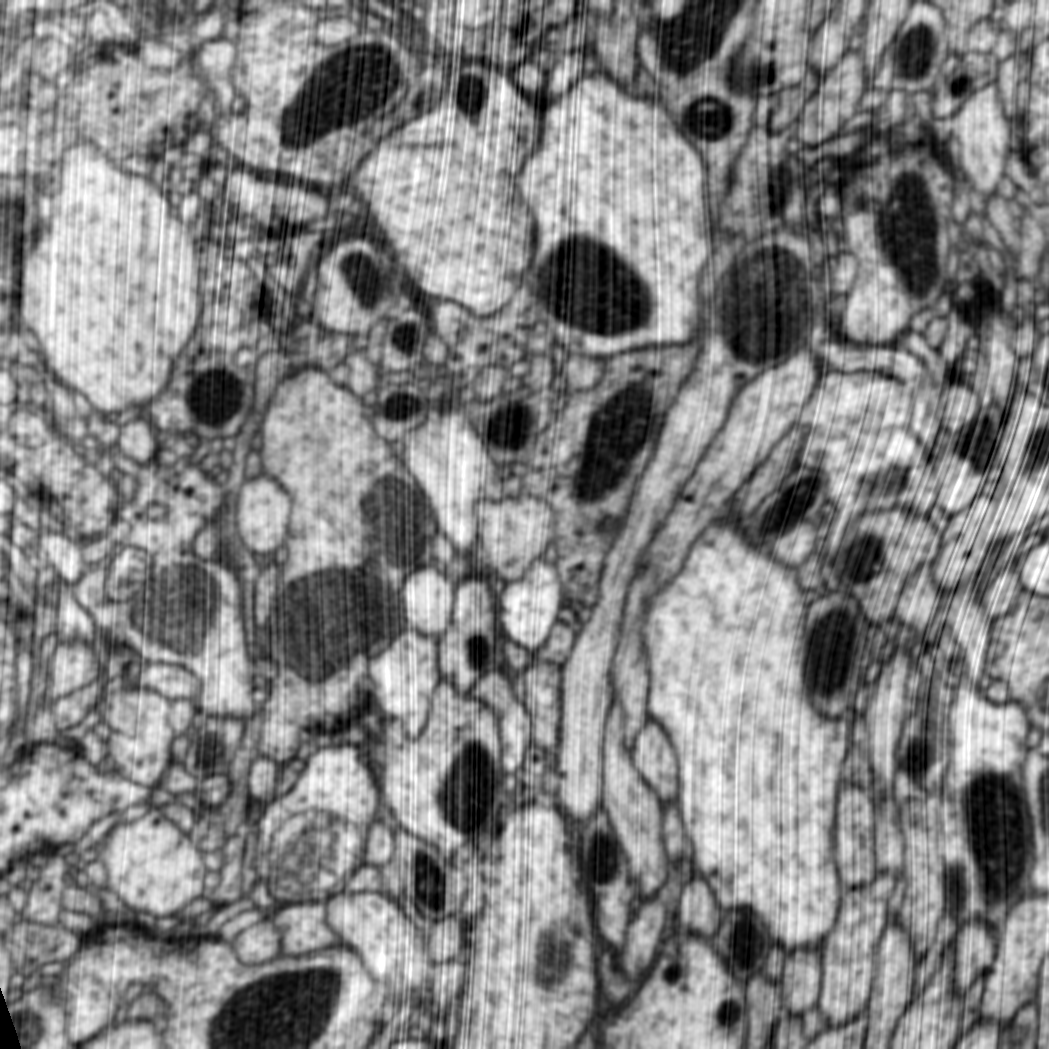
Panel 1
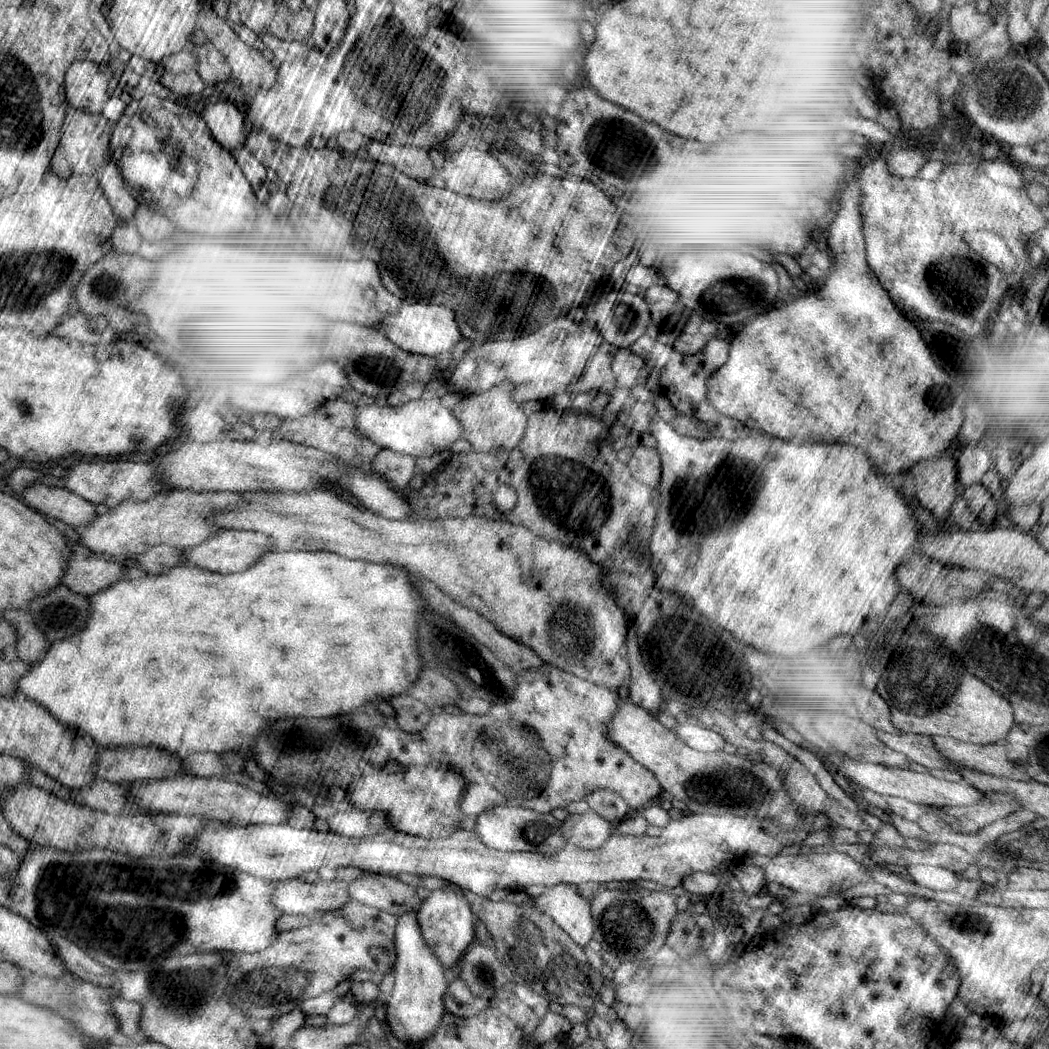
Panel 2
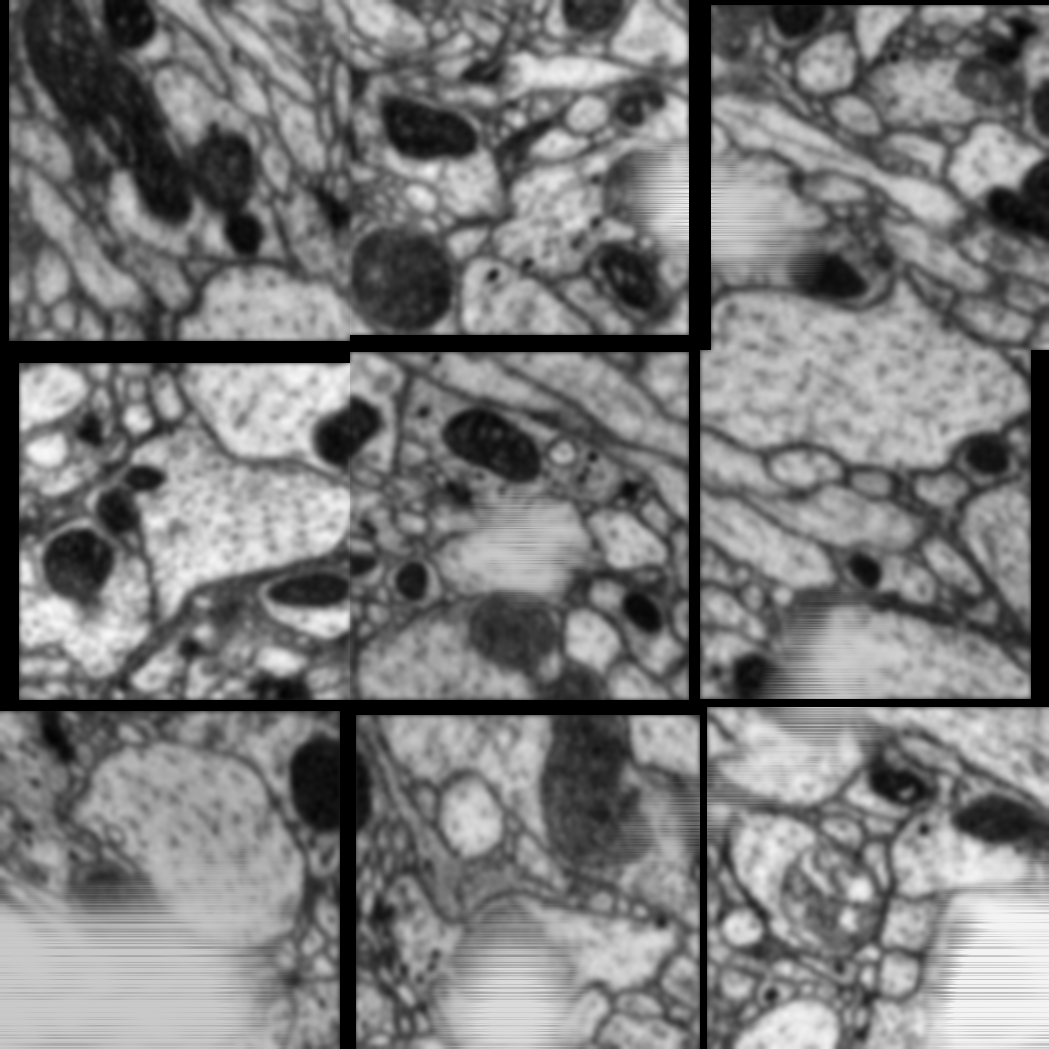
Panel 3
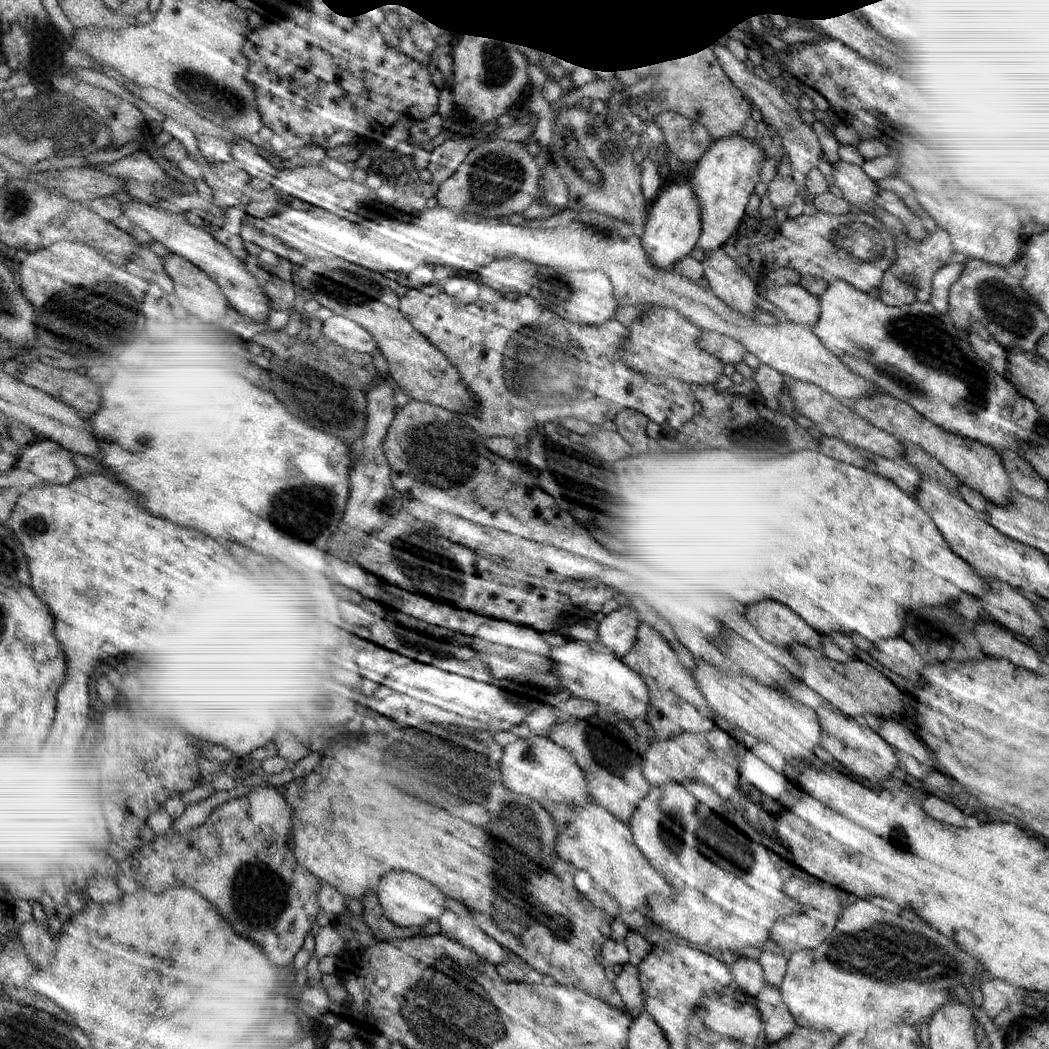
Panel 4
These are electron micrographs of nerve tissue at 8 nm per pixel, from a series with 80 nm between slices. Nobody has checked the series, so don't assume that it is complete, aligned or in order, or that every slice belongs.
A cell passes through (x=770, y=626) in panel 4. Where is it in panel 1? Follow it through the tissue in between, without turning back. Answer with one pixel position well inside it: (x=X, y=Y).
(x=652, y=753)

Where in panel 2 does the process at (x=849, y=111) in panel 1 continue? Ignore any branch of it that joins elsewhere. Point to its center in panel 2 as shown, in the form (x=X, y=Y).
(x=853, y=740)

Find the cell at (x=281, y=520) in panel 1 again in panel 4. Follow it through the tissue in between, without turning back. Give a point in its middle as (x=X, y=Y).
(x=408, y=901)

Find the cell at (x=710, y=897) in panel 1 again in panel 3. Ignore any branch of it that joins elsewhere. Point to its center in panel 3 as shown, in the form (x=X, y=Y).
(x=947, y=489)

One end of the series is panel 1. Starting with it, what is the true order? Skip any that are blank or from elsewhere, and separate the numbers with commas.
1, 3, 2, 4

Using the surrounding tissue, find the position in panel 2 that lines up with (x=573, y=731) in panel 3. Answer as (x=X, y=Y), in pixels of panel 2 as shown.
(x=435, y=264)

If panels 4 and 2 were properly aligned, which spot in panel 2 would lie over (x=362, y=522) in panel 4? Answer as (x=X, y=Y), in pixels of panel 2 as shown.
(x=631, y=518)

